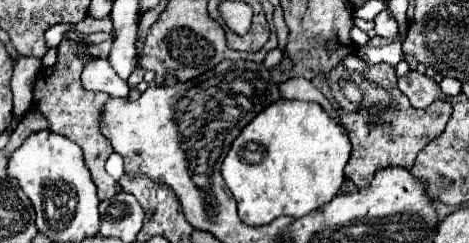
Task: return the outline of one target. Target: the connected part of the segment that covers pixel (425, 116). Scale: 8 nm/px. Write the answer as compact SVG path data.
M357 56L343 58L343 64L347 68L351 68L351 70L361 72L361 76L365 80L369 80L369 82L381 86L383 90L387 90L387 94L395 100L393 108L371 106L371 108L359 108L355 112L347 112L341 106L337 106L343 124L349 126L347 132L349 132L351 144L353 144L353 154L351 154L351 160L347 162L347 166L345 166L345 176L357 188L367 188L371 178L373 178L373 174L375 174L375 170L389 168L389 166L401 166L405 170L411 170L417 152L427 142L431 142L433 138L437 138L443 132L443 128L445 128L445 124L447 124L447 120L449 120L453 110L451 110L449 102L439 102L439 100L433 102L425 110L413 108L409 98L405 94L401 94L399 88L397 88L397 76L395 76L395 68L393 66L387 66L387 64L369 66Z

